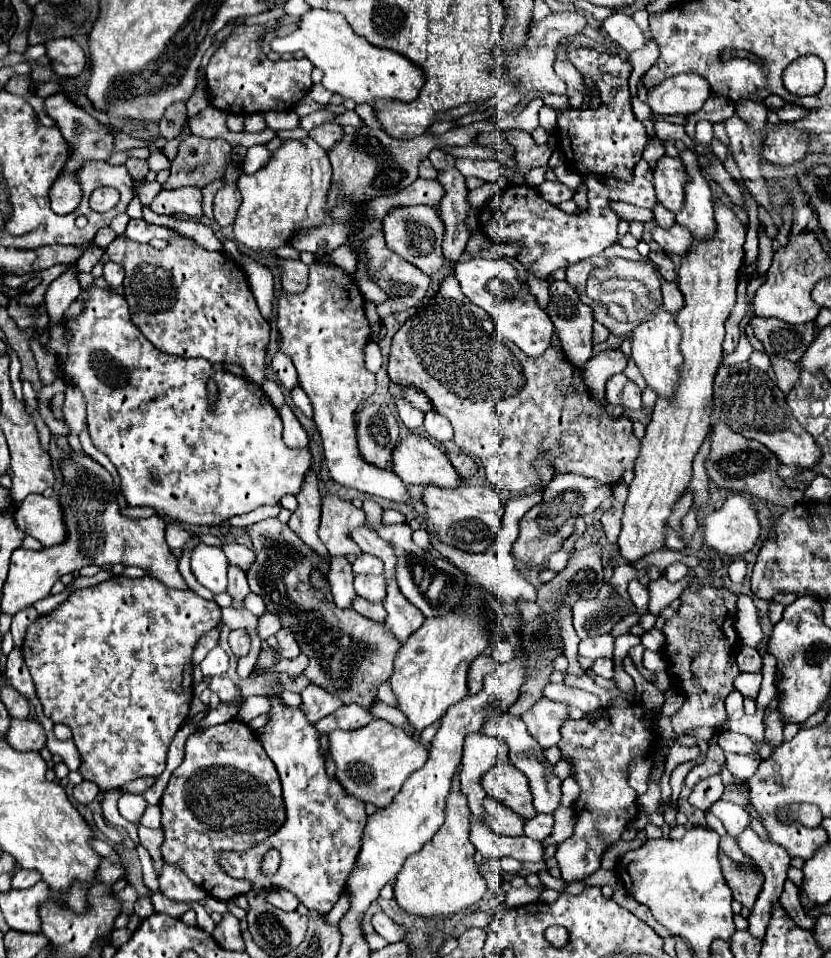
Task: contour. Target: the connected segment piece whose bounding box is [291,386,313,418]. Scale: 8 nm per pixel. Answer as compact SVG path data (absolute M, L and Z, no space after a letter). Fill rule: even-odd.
M295 386L295 388L291 390L291 398L293 398L295 406L297 406L297 408L307 416L307 418L311 418L311 416L313 416L311 402L309 402L309 398L307 398L307 394L303 392L303 388L301 388L301 386Z

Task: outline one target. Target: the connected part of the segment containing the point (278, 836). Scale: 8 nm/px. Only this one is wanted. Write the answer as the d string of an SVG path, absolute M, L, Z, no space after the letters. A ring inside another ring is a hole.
M277 692L271 694L271 700L273 716L271 722L259 730L259 740L279 772L287 818L281 830L245 852L221 850L217 854L219 864L229 876L251 882L253 890L283 888L293 892L305 908L327 914L339 900L357 850L361 848L361 828L367 820L365 802L349 796L343 786L325 772L325 760L319 754L319 734L305 714L299 708L283 706ZM269 848L281 852L281 866L275 876L263 878L259 874L259 860Z

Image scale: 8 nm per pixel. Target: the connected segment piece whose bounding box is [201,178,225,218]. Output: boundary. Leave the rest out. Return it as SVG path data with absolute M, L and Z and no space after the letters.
M213 180L211 184L207 184L201 192L203 192L203 212L207 218L213 218L213 198L217 194L217 188L221 188L225 184L225 180Z

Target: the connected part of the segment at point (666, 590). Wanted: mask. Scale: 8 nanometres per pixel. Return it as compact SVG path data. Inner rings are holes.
M689 574L677 582L669 582L665 576L651 582L649 584L649 612L657 614L657 612L661 612L661 608L667 608L675 598L679 598L683 588L689 588L689 584L695 580L697 580L697 576Z

